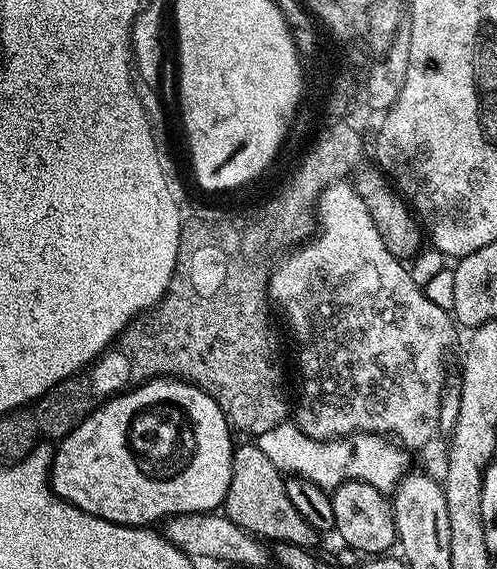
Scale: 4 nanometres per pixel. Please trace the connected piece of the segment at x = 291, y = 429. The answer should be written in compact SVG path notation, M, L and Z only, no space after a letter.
M287 420L269 431L256 435L256 444L262 452L286 475L305 478L332 492L345 482L366 482L371 488L379 488L387 496L392 495L401 479L410 473L410 451L396 441L380 434L348 434L346 438L331 438L320 442L304 434L296 424Z

